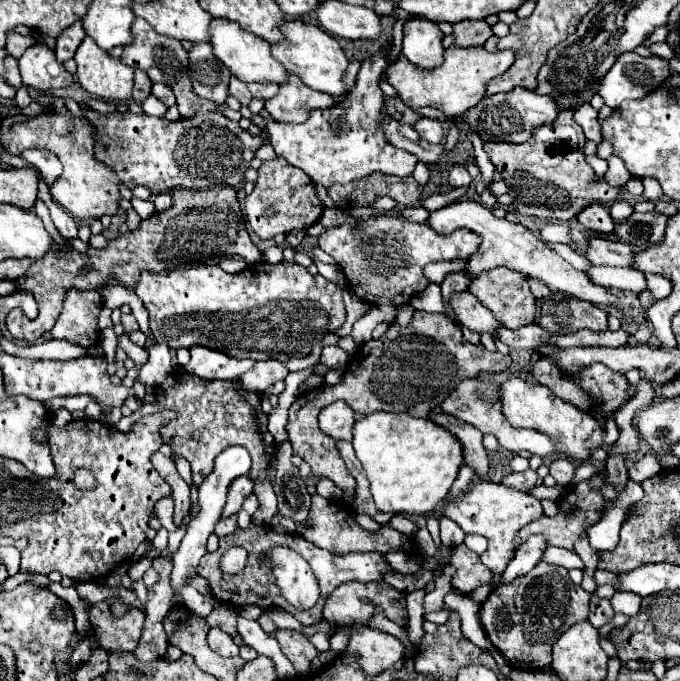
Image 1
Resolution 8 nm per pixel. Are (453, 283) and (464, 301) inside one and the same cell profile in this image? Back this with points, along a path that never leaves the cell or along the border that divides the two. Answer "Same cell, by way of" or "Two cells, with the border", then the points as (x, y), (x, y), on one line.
Two cells, with the border (456, 321), (456, 314), (452, 311), (452, 306), (450, 303), (452, 295), (470, 289)

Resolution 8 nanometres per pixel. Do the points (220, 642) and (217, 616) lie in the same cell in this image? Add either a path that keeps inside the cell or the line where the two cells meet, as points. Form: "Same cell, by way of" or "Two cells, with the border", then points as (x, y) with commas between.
Two cells, with the border (209, 628), (220, 628), (221, 630), (223, 630), (223, 632), (226, 632), (227, 634), (229, 634), (229, 636), (233, 637)

